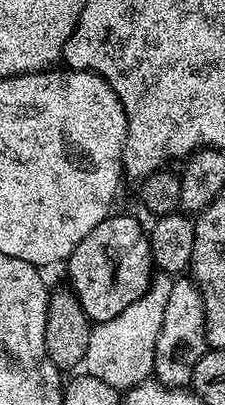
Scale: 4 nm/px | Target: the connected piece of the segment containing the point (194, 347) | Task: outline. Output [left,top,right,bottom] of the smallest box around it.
[154,278,209,388]

